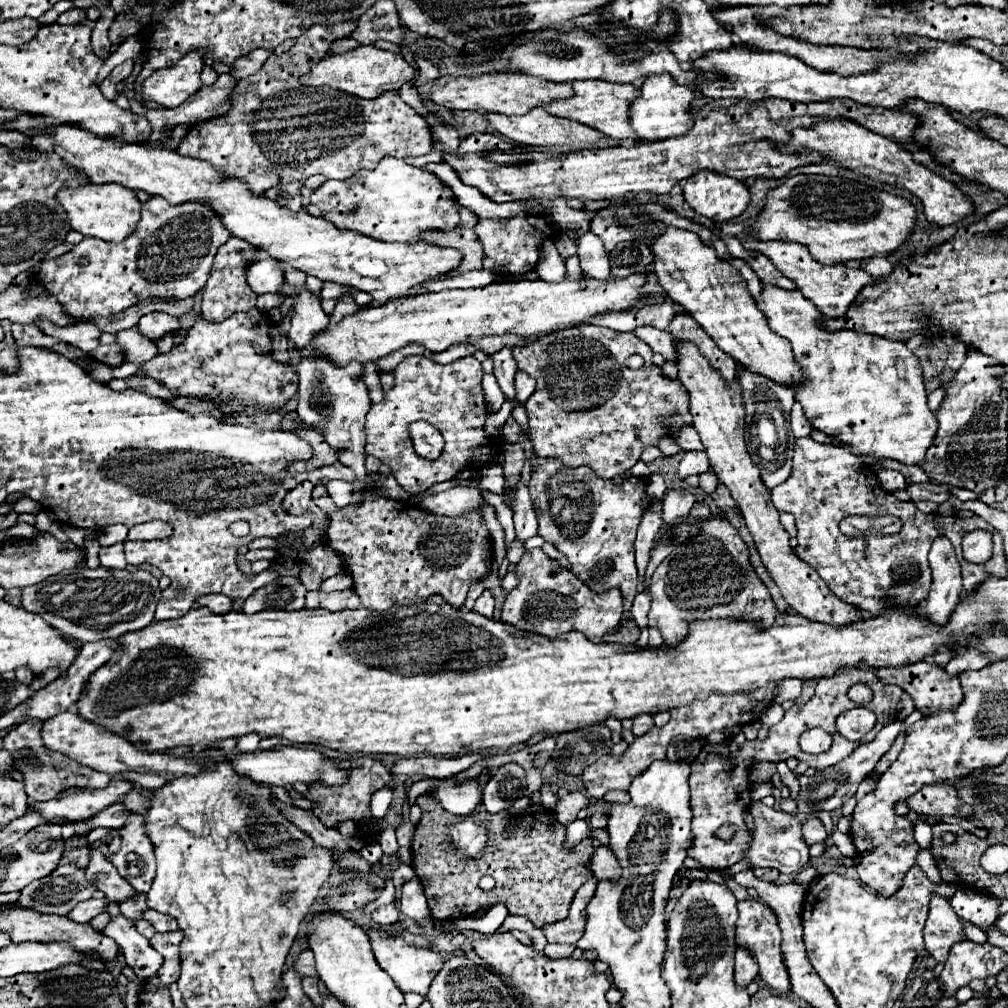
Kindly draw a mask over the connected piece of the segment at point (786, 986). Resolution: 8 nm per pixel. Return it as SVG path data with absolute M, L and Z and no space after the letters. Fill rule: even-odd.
M749 899L749 901L739 901L739 919L737 919L737 937L735 937L739 947L745 947L751 951L757 961L759 961L759 977L763 983L771 989L775 989L781 995L789 995L791 983L787 969L783 965L783 953L781 953L781 929L777 925L777 917L773 909L761 901Z

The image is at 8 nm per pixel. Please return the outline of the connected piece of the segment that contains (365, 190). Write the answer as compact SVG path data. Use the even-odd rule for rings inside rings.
M385 157L375 171L361 169L347 181L325 181L311 193L311 203L323 211L337 229L357 231L379 241L419 243L423 231L449 231L459 225L455 193L433 173Z

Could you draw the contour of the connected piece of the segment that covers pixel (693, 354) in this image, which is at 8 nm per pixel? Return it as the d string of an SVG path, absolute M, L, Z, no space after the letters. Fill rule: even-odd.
M677 343L677 367L679 381L685 385L691 397L689 409L693 415L693 427L703 441L705 453L709 455L711 471L731 491L731 497L735 499L749 531L753 533L755 547L763 559L763 565L771 573L773 581L777 583L781 595L791 605L791 609L795 613L801 613L801 617L809 621L819 621L827 625L851 625L853 621L863 621L865 617L869 617L865 611L859 611L853 605L835 597L825 581L821 581L821 577L805 561L801 561L789 545L791 537L779 521L779 511L771 503L771 491L761 481L761 473L757 465L753 465L753 459L745 445L745 405L739 381L733 379L733 385L725 385L717 369L713 369L709 361L701 357L697 345Z

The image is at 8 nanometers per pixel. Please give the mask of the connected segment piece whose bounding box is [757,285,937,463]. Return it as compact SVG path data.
M763 285L757 307L759 311L763 311L769 327L791 341L795 361L807 375L807 381L797 389L795 399L803 405L805 417L815 429L859 449L863 455L895 459L899 463L925 461L925 451L929 449L937 433L937 419L935 413L927 407L921 363L915 353L905 347L905 343L847 329L837 333L825 331L821 327L821 313L801 295L799 289L787 291L775 285Z

